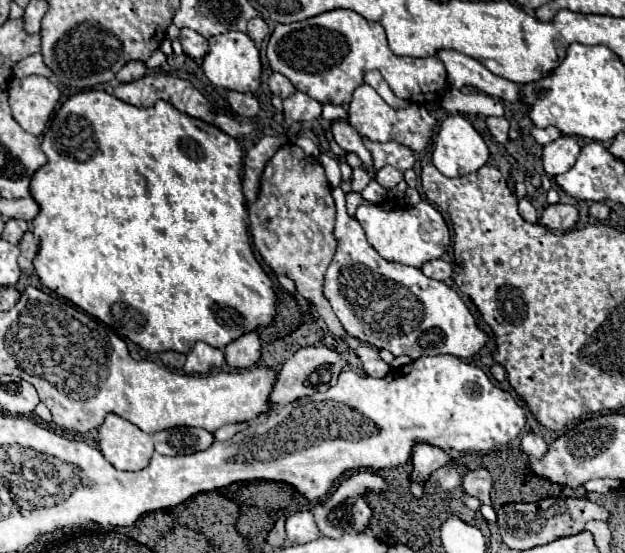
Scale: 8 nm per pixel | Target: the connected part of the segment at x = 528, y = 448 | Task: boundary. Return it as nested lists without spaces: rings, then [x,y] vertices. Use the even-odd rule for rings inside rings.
[[[526,433],[522,437],[522,451],[532,457],[532,459],[540,459],[546,451],[548,451],[548,445],[542,437],[538,437],[536,433]]]

